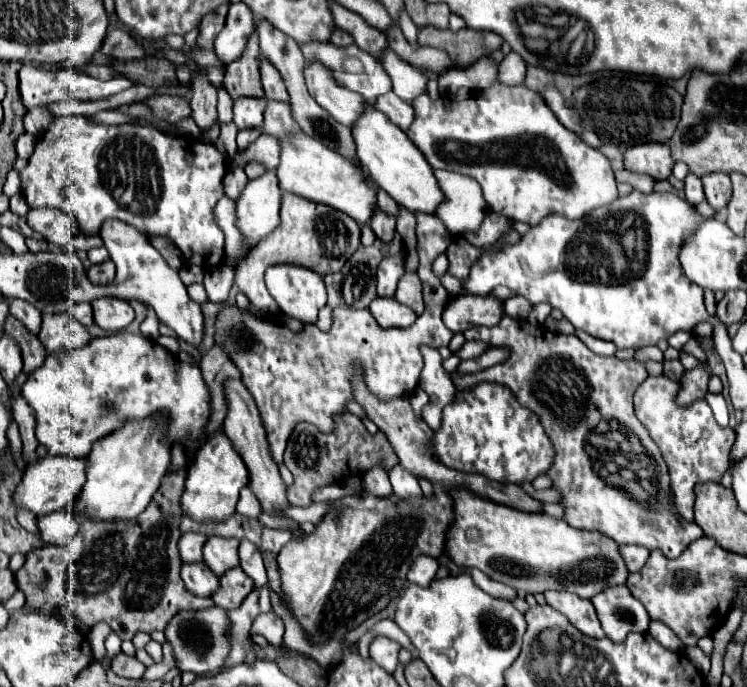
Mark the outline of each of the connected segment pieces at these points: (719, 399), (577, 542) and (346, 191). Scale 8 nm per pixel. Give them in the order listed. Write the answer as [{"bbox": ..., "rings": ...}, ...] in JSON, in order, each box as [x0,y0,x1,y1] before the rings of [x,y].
[{"bbox":[705,394,729,428],"rings":[[[707,394],[707,396],[705,396],[705,400],[707,400],[707,404],[711,406],[711,410],[713,410],[713,414],[715,414],[717,424],[719,424],[721,428],[727,428],[729,412],[727,412],[727,404],[725,404],[723,396],[721,396],[721,394]]]},{"bbox":[445,490,629,598],"rings":[[[453,490],[451,496],[455,500],[455,524],[447,534],[445,552],[451,556],[455,564],[475,566],[483,570],[491,580],[503,582],[527,594],[535,592],[541,594],[545,590],[567,590],[581,598],[593,598],[605,588],[627,584],[629,570],[619,552],[619,544],[613,542],[613,538],[609,538],[607,534],[597,530],[577,530],[569,526],[565,520],[557,520],[547,514],[531,514],[509,506],[501,506],[481,496],[475,496],[467,490]]]},{"bbox":[263,100,377,224],"rings":[[[267,100],[263,132],[269,136],[275,136],[279,140],[281,156],[279,156],[279,166],[277,166],[277,178],[279,178],[279,184],[283,190],[293,192],[293,194],[313,200],[313,202],[333,206],[333,208],[349,214],[359,224],[369,222],[377,196],[375,196],[375,188],[367,182],[367,174],[353,162],[339,158],[337,152],[329,150],[319,140],[305,134],[301,130],[301,126],[297,126],[297,122],[291,114],[291,108],[287,104]]]}]

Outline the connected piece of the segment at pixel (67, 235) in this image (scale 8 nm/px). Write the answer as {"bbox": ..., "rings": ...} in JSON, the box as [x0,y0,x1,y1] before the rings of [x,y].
{"bbox":[27,208,77,246],"rings":[[[41,208],[41,210],[29,210],[27,214],[27,224],[45,236],[45,240],[67,246],[77,230],[77,222],[69,218],[67,214],[61,214],[61,210],[51,210],[51,208]]]}

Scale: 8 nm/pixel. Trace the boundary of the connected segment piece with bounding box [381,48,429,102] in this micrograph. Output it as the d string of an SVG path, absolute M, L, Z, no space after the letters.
M383 50L381 56L383 68L385 72L391 76L393 80L393 92L403 98L405 102L413 102L417 96L427 92L427 82L429 82L429 74L425 68L417 68L411 66L409 62L405 62L403 58L399 58L393 50Z

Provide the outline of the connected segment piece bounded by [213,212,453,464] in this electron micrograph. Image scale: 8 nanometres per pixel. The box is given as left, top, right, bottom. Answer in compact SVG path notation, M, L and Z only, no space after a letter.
M415 212L417 226L417 254L419 254L419 278L423 282L425 312L407 328L381 328L367 308L361 310L333 310L333 326L329 332L321 332L313 324L305 324L301 332L291 332L287 326L257 316L251 308L239 308L223 304L215 320L215 344L233 360L241 370L241 380L257 402L263 416L271 454L275 462L283 462L293 426L309 422L323 434L333 432L335 416L347 412L347 404L353 402L353 376L361 372L363 384L379 400L387 402L399 396L411 394L419 384L423 370L421 346L441 348L453 338L453 332L443 324L441 312L449 300L449 292L433 276L431 264L439 254L445 254L453 236L431 214Z

